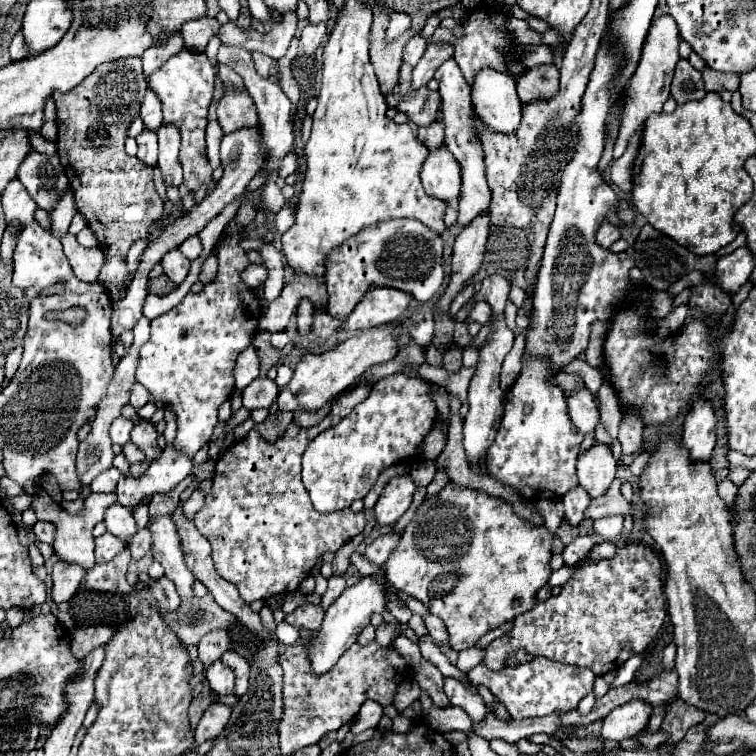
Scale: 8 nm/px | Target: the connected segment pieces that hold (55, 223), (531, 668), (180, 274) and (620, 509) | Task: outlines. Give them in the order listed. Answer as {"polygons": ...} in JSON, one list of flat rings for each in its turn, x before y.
{"polygons":[[[72,191,66,193,66,197,60,201,60,205,50,213,50,233,54,237,62,237,68,233,70,221,76,215,76,205,74,205,74,195]],[[536,657,534,661,518,667,502,667,500,671,492,671,484,665,476,665,466,673,472,685,484,685,492,691,492,695,502,701,512,719,526,719,526,717,544,717,550,713,566,713,566,709,576,709,580,699,592,691,596,675,590,669,562,665,550,661,546,657]],[[174,249,174,251,166,253,160,263,162,263,164,275,166,275,168,279,172,279,176,285,186,279,186,275,188,275,188,263,190,263,190,261,182,255,180,249]],[[614,479,602,497,590,501,590,505,584,511,584,517,598,519,604,515,626,515,630,511,632,511,632,505,620,493,620,479]]]}

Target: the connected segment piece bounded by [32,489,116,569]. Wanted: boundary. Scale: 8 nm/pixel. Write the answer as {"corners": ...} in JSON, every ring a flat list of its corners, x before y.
{"corners":[[38,489,38,493,34,495,34,501,32,501,32,509,36,511,38,519,50,521,56,527,56,535,54,535,54,551,56,551,56,555,60,559,64,559,64,561,78,563,84,569,90,569,90,567,96,565,96,561,94,561,94,537,92,537,92,529,94,529,94,525,98,521,102,521,102,513,106,511,106,505,110,505,110,501,116,501,114,493,108,493,108,495,90,493,84,499,84,511,80,511,76,515,70,515,56,501,52,501,52,497,44,489]]}

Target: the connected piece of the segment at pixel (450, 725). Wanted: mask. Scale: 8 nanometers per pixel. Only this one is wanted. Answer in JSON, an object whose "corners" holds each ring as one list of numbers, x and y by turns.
{"corners":[[422,693,422,719,430,723,430,727,438,733,444,733,448,729,460,729,464,733,470,733,470,717,460,711,458,707,448,709,436,709,428,697,428,693]]}

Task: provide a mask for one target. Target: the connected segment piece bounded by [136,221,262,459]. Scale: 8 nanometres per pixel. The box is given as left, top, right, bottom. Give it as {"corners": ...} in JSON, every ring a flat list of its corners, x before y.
{"corners":[[230,221,216,247,218,275,200,293,188,293,180,305,150,321,150,339,140,347,136,381,142,383,156,401,166,403,176,413,178,435,174,447,190,459,202,449,218,423,218,407,234,391,232,369,236,357,258,333,262,307,254,291,242,283,240,275,250,265,240,249,244,227]]}

